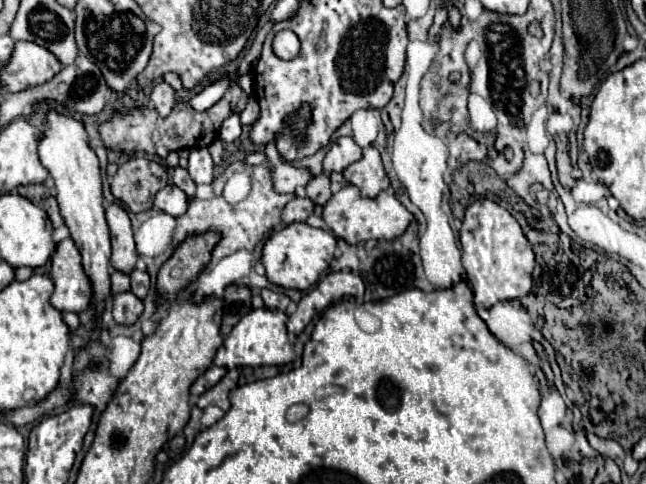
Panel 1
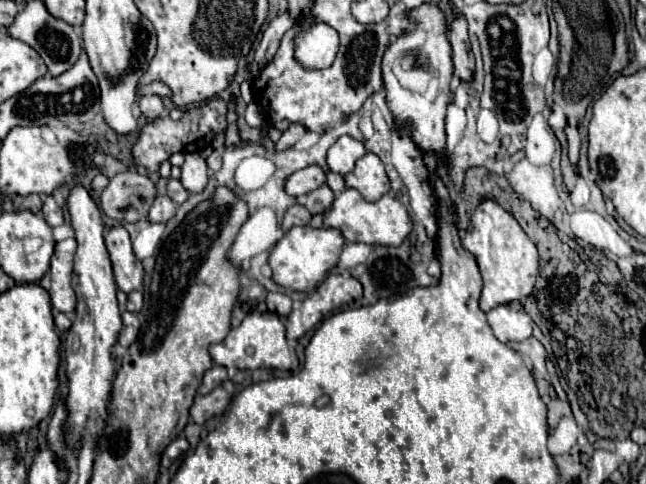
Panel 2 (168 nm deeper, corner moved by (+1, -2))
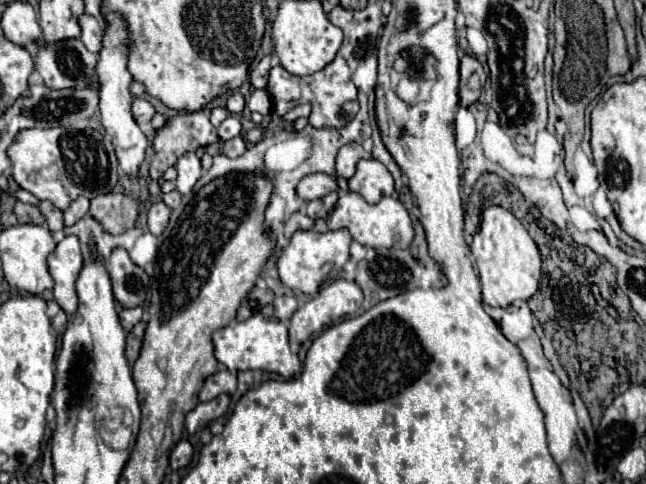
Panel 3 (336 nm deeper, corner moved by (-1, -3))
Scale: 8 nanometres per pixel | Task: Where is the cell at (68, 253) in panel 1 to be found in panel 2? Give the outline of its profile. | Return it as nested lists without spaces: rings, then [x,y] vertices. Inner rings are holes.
[[[65,239],[55,245],[55,253],[51,257],[51,305],[71,315],[75,311],[75,291],[71,287],[71,275],[73,275],[73,257],[75,257],[77,241]]]

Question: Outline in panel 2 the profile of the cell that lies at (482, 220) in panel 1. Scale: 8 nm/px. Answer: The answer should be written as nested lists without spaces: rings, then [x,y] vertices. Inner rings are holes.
[[[483,201],[475,209],[467,235],[463,239],[463,247],[475,255],[481,269],[483,291],[479,303],[485,313],[497,305],[519,301],[533,293],[537,277],[537,247],[519,227],[515,217],[495,201]]]

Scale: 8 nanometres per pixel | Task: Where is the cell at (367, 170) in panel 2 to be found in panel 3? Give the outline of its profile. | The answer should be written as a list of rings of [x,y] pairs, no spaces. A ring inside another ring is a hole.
[[[361,160],[357,164],[357,172],[355,176],[349,180],[349,190],[361,194],[369,204],[377,204],[383,196],[391,196],[393,194],[393,176],[389,174],[389,170],[379,162],[379,160]]]

